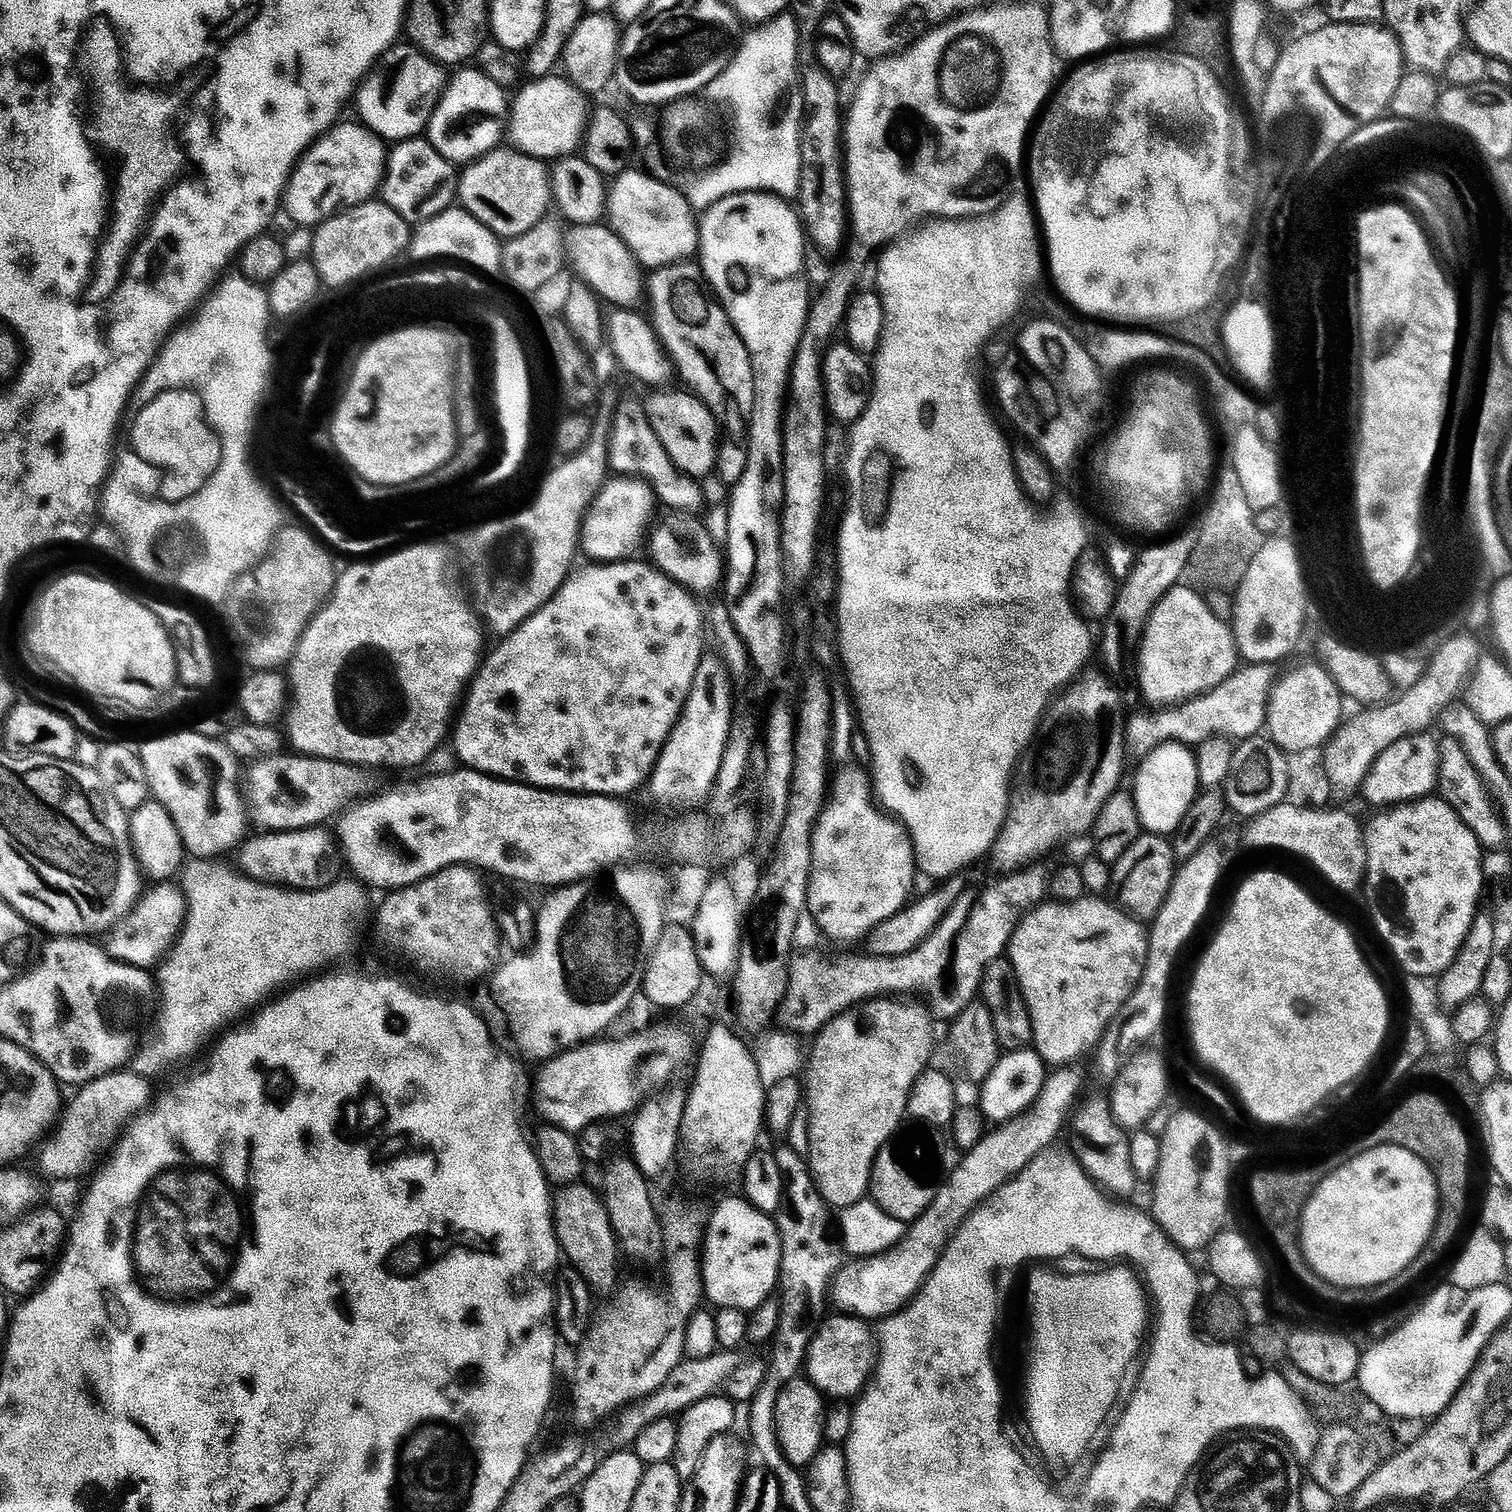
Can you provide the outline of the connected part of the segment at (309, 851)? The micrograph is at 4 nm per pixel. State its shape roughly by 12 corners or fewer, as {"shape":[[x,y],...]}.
{"shape":[[269,831],[239,849],[261,884],[298,892],[330,883],[333,833]]}

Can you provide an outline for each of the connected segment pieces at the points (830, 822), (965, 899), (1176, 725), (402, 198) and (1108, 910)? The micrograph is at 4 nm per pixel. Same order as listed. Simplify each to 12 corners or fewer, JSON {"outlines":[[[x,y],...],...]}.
{"outlines":[[[869,773],[830,780],[807,911],[863,941],[906,908],[916,849]],[[963,889],[931,935],[888,959],[840,954],[844,1002],[934,990],[978,901]],[[1245,665],[1188,714],[1136,714],[1127,751],[1236,740],[1267,725],[1275,667]],[[426,138],[388,160],[386,202],[409,224],[455,203],[457,167]],[[1044,902],[1012,961],[1045,1064],[1105,1038],[1143,978],[1123,907]]]}

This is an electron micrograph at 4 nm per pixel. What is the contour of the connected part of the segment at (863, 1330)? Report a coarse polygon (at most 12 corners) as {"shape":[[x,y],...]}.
{"shape":[[829,1315],[810,1342],[807,1379],[825,1397],[868,1387],[878,1359],[869,1321]]}

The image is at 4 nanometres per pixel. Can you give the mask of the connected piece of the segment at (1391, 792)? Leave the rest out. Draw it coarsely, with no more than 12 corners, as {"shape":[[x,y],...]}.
{"shape":[[1425,732],[1394,743],[1360,787],[1374,808],[1437,789],[1440,740]]}

